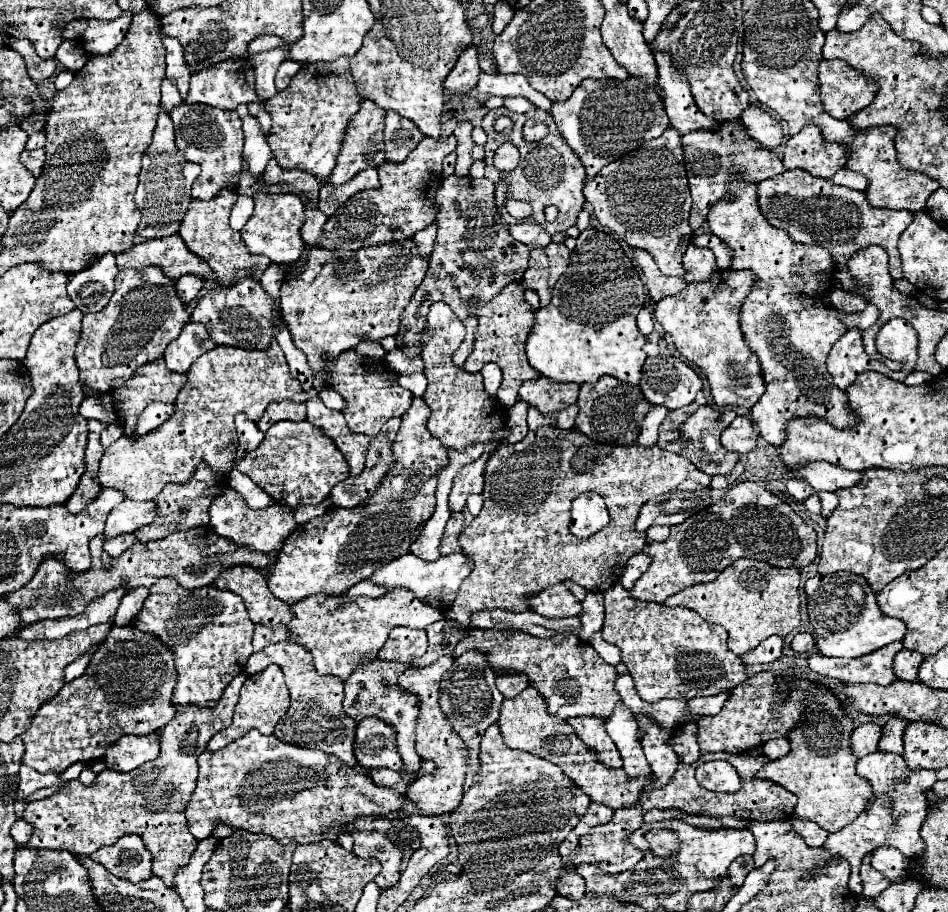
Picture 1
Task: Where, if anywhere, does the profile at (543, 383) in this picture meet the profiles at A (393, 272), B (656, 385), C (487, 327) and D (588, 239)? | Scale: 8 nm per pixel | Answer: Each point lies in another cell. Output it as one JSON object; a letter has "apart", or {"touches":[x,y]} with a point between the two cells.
{"A":"apart","B":"apart","C":{"touches":[526,381]},"D":{"touches":[559,383]}}

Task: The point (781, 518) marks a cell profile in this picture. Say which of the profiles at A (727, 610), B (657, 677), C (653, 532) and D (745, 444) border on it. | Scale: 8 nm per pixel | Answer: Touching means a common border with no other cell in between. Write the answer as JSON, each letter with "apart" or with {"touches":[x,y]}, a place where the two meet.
{"A":{"touches":[730,565]},"B":{"touches":[644,599]},"C":{"touches":[663,540]},"D":"apart"}

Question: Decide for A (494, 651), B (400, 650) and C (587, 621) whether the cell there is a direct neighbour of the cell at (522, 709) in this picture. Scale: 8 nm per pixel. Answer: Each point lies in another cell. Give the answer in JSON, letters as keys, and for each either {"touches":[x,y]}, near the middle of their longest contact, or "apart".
{"A":{"touches":[545,704]},"B":"apart","C":"apart"}

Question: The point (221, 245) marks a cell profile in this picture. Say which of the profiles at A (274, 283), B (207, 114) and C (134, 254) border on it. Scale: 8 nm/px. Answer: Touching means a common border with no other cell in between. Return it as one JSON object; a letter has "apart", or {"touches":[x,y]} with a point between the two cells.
{"A":{"touches":[264,271]},"B":{"touches":[215,196]},"C":{"touches":[198,256]}}

